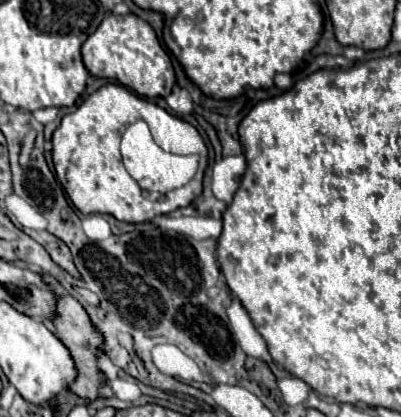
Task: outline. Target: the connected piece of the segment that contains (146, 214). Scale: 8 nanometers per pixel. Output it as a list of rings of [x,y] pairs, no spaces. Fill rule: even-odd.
[[[105,84],[93,92],[75,112],[63,116],[59,128],[53,134],[53,164],[59,182],[67,190],[67,196],[83,214],[113,214],[123,222],[145,222],[159,214],[169,214],[177,208],[189,206],[193,198],[201,194],[203,172],[207,168],[207,146],[201,134],[189,122],[171,116],[157,104],[139,98],[121,84]],[[135,120],[147,122],[155,142],[167,152],[199,156],[199,170],[185,186],[167,194],[143,192],[141,196],[141,188],[125,170],[119,152],[121,134]]]

